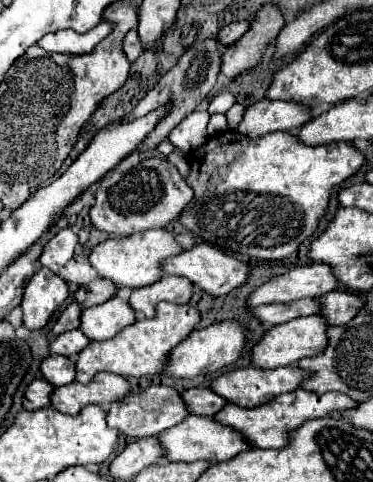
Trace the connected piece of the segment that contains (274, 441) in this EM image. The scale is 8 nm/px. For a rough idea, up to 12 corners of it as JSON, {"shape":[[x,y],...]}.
{"shape":[[297,389],[213,419],[257,449],[281,449],[303,421],[357,403],[343,393]]}

